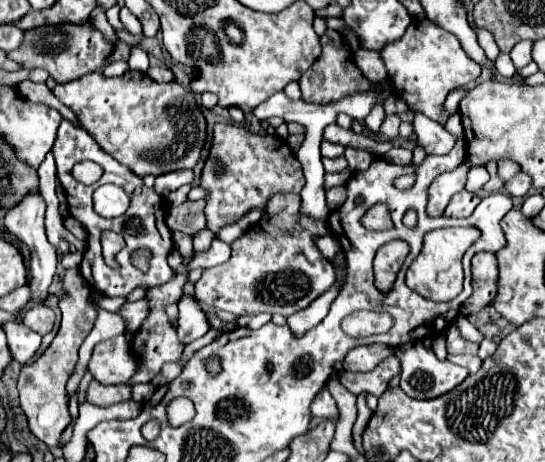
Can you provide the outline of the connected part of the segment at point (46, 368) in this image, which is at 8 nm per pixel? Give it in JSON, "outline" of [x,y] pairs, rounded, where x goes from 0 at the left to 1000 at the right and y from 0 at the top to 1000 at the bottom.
{"outline":[[[125,584],[117,597],[117,628],[121,641],[110,649],[114,671],[114,697],[106,727],[88,749],[88,758],[62,779],[59,788],[48,788],[33,818],[33,848],[37,848],[37,879],[51,905],[55,935],[77,952],[88,965],[106,965],[110,939],[128,918],[128,892],[125,892],[125,866],[121,866],[121,827],[139,792],[143,779],[143,753],[154,740],[154,732],[172,710],[172,693],[180,680],[180,667],[172,667],[161,654],[161,619],[158,606],[143,584]]]}

